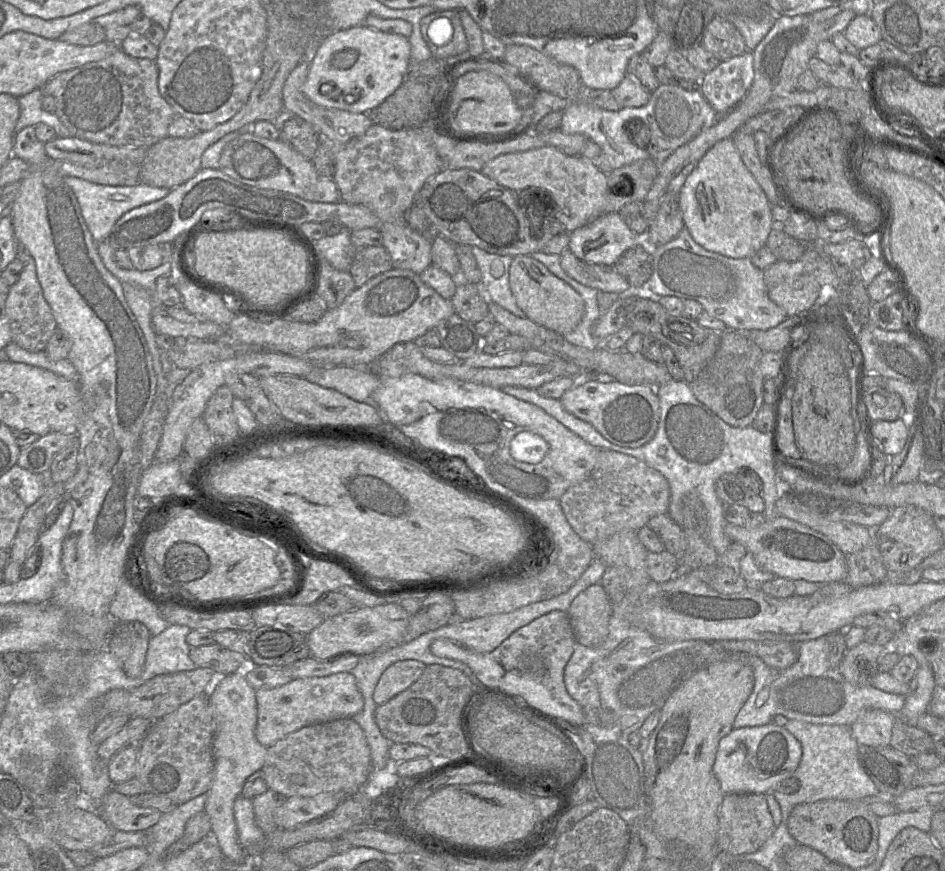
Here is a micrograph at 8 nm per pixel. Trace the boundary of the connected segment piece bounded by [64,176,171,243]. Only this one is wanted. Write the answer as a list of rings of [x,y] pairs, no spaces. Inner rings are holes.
[[[64,177],[64,180],[74,192],[85,223],[97,243],[106,241],[117,220],[126,212],[161,200],[171,190],[165,187],[154,187],[143,182],[130,186],[111,186],[92,183],[78,177]]]

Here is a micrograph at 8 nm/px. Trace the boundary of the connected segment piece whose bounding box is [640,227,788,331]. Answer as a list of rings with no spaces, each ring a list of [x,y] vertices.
[[[685,227],[668,243],[651,248],[651,256],[652,275],[647,285],[640,288],[640,297],[656,302],[664,296],[676,296],[682,300],[693,299],[699,302],[710,316],[721,320],[728,330],[768,330],[788,317],[786,312],[768,297],[764,271],[757,268],[750,258],[731,258],[708,251],[694,241]]]

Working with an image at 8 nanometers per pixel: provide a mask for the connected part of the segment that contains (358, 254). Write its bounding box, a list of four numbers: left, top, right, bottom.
[348,246,391,288]

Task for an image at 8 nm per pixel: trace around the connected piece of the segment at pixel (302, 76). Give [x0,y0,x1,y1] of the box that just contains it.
[283,61,372,145]

